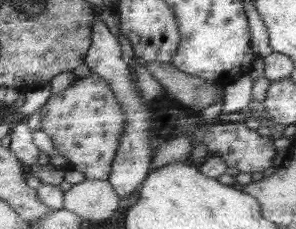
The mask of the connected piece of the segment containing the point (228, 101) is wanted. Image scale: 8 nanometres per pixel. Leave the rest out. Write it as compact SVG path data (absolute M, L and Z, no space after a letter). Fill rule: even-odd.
M241 75L232 80L232 84L224 86L225 94L219 120L236 117L252 100L251 92L256 81L249 75Z

